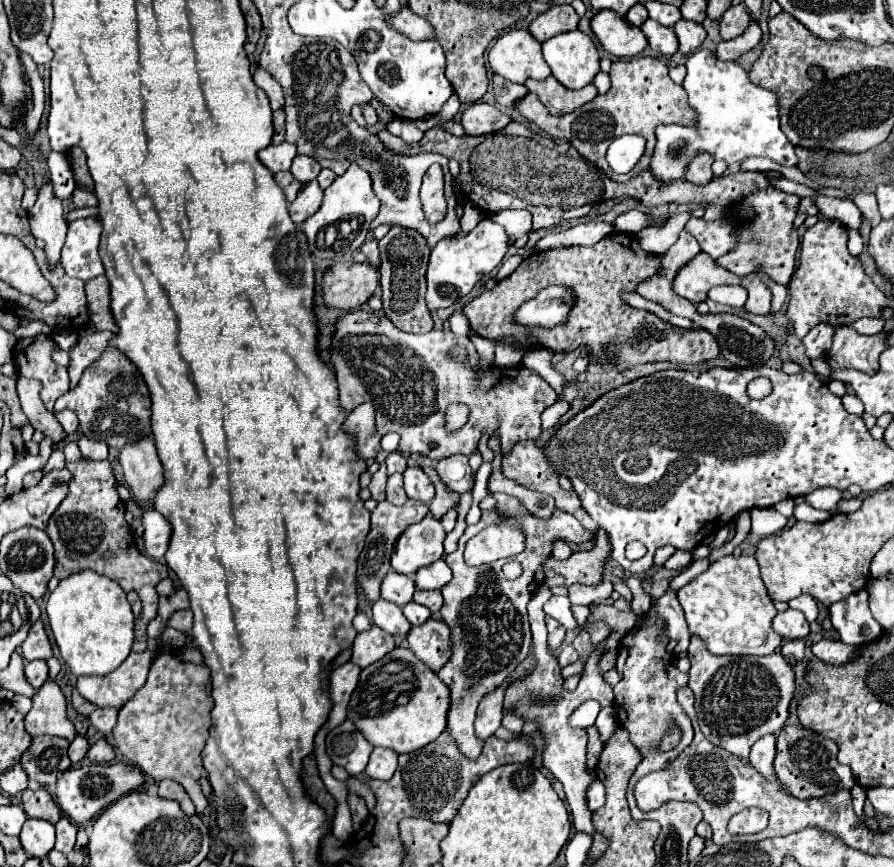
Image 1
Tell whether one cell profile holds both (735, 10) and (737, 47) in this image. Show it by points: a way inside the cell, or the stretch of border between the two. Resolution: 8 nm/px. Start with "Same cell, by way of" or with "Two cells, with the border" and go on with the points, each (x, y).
Two cells, with the border (723, 40), (729, 41), (735, 39), (736, 37), (739, 37), (740, 35), (742, 35), (742, 33), (745, 33), (746, 29), (750, 26), (752, 19)

